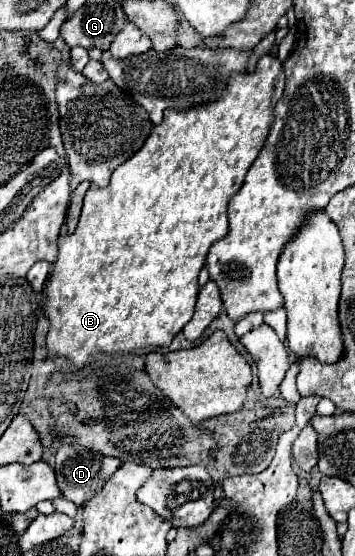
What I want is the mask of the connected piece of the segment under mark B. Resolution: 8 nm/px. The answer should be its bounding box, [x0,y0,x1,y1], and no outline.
[42,55,284,369]

